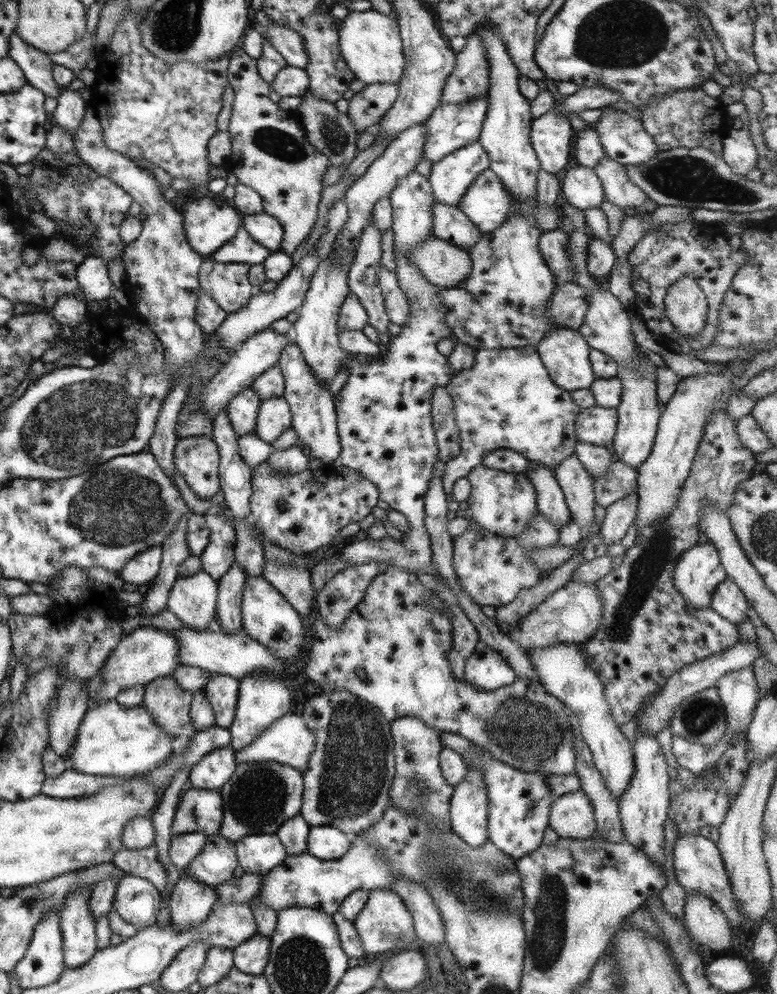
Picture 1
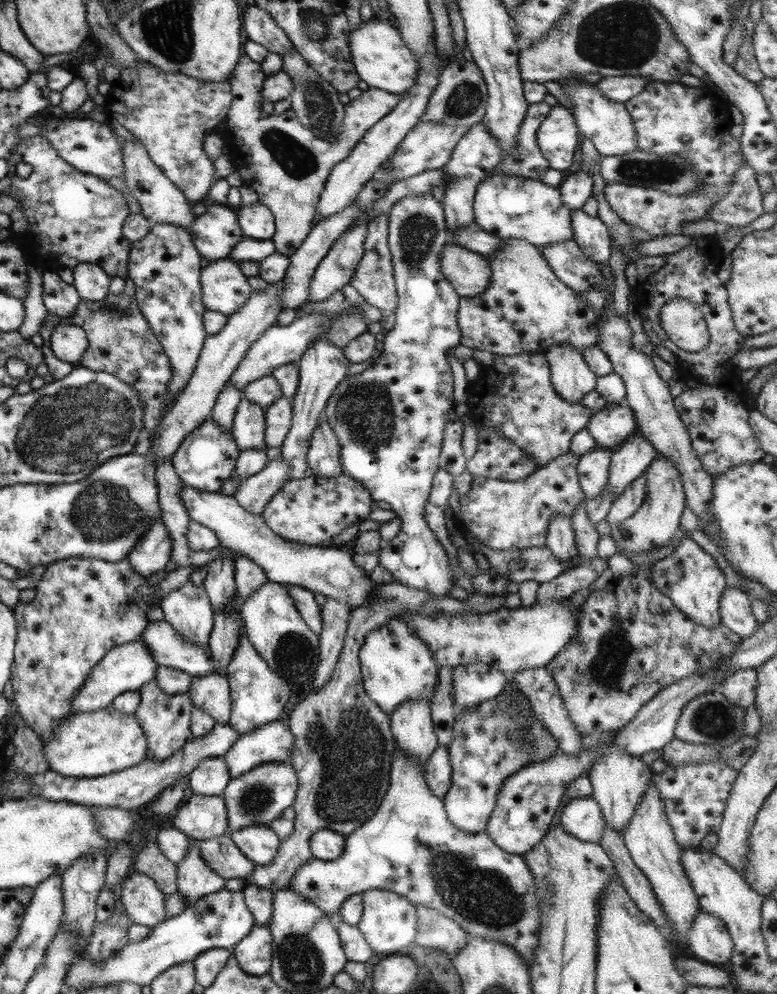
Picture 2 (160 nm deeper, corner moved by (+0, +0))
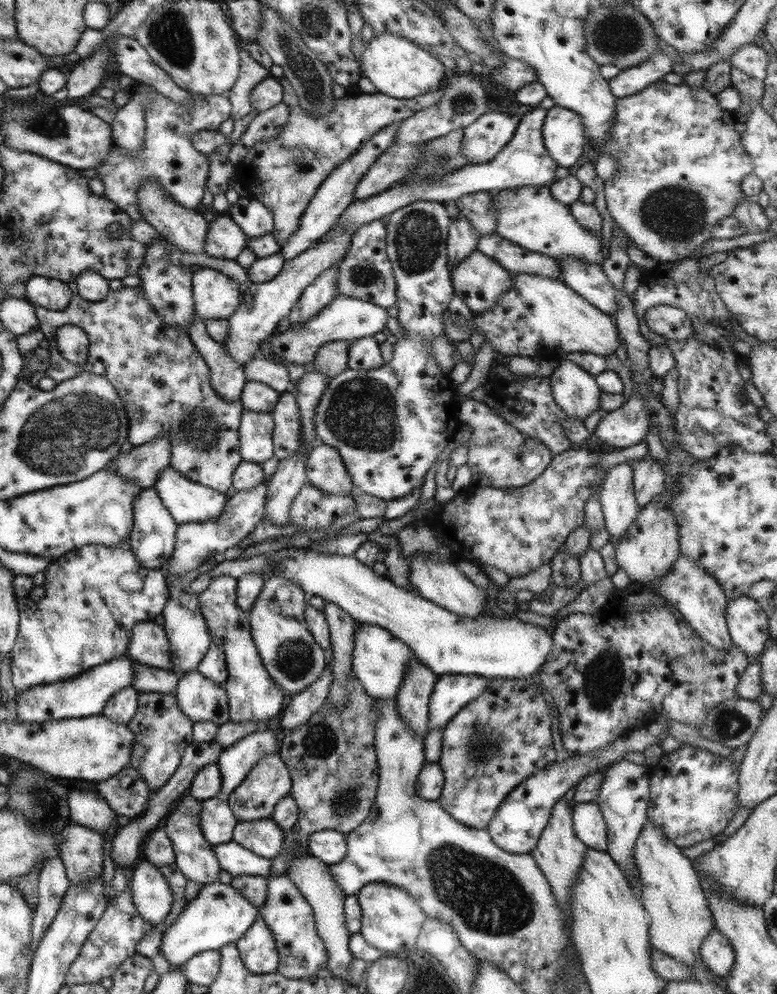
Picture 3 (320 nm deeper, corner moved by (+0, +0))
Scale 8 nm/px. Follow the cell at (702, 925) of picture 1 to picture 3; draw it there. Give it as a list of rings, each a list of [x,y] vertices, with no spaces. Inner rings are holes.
[[[714,928],[701,943],[699,949],[701,960],[715,976],[728,976],[733,968],[734,952],[730,942]]]

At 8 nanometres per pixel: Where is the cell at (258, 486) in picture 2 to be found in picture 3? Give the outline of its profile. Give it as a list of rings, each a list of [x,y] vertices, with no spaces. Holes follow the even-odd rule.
[[[266,482],[254,486],[251,490],[236,492],[224,502],[222,511],[214,519],[201,523],[183,523],[176,526],[173,554],[167,560],[166,569],[171,576],[177,576],[195,570],[197,566],[221,554],[227,548],[236,547],[241,540],[245,540],[255,524],[262,519],[265,508]]]

